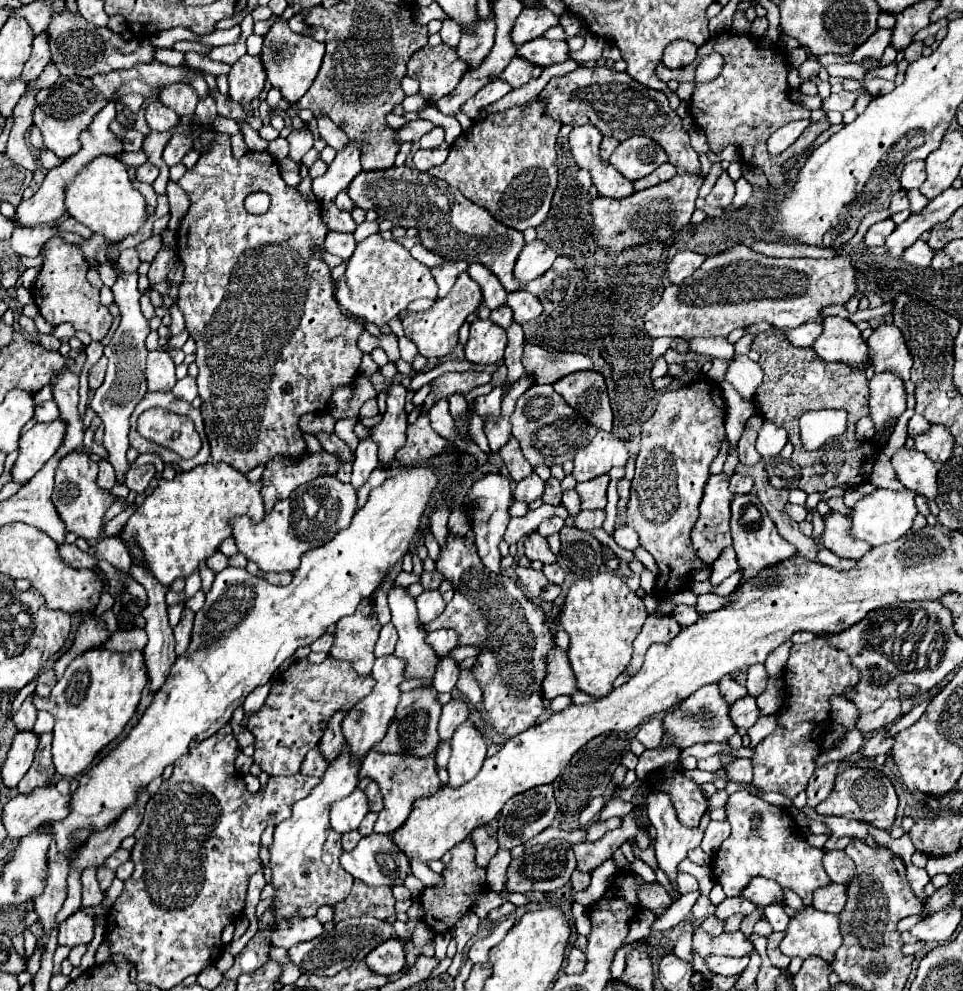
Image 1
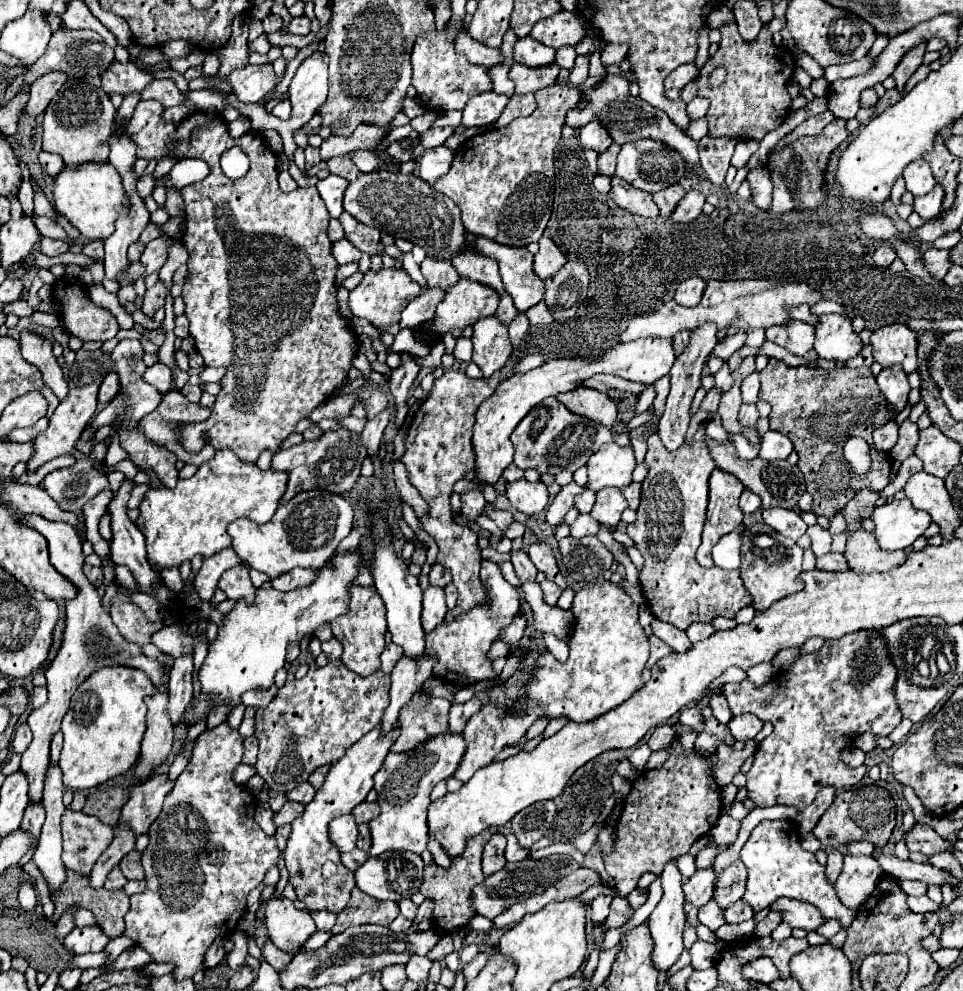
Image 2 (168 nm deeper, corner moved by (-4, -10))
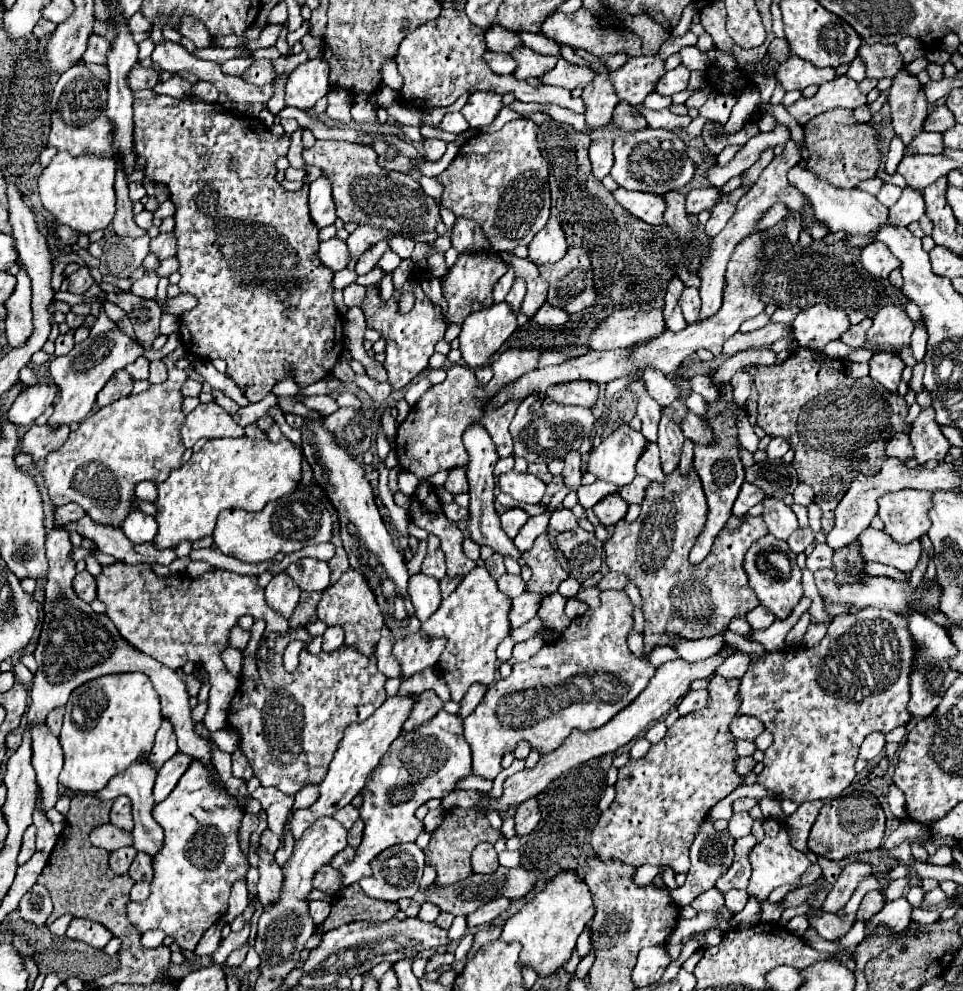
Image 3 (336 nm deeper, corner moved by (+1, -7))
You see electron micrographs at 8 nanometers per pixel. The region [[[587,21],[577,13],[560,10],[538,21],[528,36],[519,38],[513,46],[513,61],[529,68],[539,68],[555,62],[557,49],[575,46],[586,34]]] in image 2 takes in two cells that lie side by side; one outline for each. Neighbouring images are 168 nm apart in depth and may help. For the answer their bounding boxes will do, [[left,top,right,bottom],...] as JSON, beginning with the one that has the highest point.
[[529,10,587,50],[513,36,556,68]]

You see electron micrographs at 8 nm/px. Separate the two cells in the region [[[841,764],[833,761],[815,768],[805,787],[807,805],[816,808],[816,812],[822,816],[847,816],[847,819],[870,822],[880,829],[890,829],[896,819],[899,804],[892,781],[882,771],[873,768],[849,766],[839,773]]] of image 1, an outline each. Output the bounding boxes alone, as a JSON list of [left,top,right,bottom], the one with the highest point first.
[[805,761,841,808],[815,766,898,830]]

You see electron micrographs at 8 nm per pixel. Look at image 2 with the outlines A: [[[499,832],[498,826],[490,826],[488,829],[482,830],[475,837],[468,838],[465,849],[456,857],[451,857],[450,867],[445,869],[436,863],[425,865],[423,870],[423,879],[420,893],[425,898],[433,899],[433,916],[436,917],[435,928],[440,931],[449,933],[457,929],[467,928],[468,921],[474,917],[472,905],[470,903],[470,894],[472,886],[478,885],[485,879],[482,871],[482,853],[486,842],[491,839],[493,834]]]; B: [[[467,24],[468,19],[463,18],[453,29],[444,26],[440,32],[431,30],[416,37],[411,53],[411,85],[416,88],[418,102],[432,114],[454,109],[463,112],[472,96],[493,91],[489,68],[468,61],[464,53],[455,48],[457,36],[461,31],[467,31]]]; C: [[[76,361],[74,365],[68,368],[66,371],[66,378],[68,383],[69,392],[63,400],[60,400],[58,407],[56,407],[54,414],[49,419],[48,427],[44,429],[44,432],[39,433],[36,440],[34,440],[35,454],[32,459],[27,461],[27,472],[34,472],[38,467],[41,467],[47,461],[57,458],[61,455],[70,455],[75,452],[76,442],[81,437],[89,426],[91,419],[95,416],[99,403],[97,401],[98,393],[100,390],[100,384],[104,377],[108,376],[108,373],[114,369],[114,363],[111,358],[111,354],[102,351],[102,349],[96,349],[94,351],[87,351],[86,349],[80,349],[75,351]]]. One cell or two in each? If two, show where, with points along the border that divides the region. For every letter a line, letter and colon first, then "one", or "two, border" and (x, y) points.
A: one
B: one
C: one

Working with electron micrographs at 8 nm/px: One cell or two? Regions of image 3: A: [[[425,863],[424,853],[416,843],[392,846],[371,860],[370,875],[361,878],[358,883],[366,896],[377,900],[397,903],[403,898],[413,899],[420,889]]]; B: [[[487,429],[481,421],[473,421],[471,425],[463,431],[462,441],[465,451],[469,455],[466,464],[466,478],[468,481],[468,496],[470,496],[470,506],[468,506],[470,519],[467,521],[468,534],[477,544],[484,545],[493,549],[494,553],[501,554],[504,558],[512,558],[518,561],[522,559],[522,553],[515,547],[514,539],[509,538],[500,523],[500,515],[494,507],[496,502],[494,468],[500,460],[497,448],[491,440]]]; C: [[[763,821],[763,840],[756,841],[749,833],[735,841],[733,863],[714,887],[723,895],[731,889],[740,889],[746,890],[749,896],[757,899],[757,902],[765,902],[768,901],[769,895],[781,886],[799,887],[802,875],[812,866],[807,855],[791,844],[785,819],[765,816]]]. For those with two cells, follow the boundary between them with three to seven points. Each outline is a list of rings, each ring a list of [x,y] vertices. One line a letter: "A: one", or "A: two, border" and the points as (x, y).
A: one
B: one
C: two, border (756, 841), (748, 851), (751, 872), (746, 889)

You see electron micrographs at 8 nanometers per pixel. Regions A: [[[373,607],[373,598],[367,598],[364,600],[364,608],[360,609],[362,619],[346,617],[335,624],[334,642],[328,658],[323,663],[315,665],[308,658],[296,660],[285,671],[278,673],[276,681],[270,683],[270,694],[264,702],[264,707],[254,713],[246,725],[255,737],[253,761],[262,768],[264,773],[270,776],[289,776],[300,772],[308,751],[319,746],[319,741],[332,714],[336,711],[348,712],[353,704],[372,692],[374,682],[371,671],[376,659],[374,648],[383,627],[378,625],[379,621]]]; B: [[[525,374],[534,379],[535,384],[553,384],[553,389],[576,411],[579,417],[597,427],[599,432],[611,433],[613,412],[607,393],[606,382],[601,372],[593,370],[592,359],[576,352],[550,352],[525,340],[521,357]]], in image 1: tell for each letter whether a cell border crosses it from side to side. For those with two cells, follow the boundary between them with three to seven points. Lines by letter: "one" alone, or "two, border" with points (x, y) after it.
A: two, border (329, 656), (331, 655), (334, 658), (346, 661), (359, 674), (370, 676)
B: two, border (592, 369), (582, 369), (566, 374), (553, 384)

